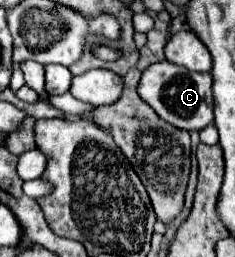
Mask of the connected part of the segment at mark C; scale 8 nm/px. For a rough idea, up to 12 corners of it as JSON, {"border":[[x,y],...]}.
{"border":[[168,60],[142,72],[140,98],[182,130],[214,122],[212,76]]}

